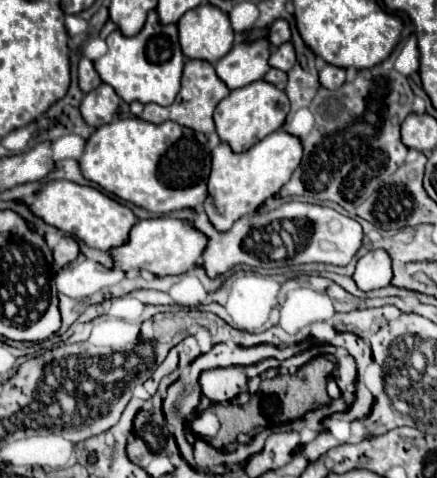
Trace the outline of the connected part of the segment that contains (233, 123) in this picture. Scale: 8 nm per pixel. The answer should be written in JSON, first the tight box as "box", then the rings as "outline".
{"box":[214,80,290,152],"outline":[[[256,80],[254,84],[248,84],[246,88],[236,88],[232,90],[216,108],[214,112],[214,122],[216,122],[216,132],[222,142],[230,144],[234,152],[246,152],[250,146],[254,146],[258,140],[264,136],[276,132],[290,110],[290,100],[284,90],[278,86]]]}

